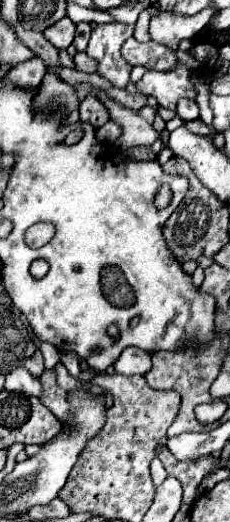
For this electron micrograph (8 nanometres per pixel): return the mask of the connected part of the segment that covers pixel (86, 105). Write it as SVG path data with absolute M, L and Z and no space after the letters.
M90 96L84 98L80 104L80 120L92 124L94 128L100 128L110 120L110 114L106 112L106 106L102 106L94 96Z

